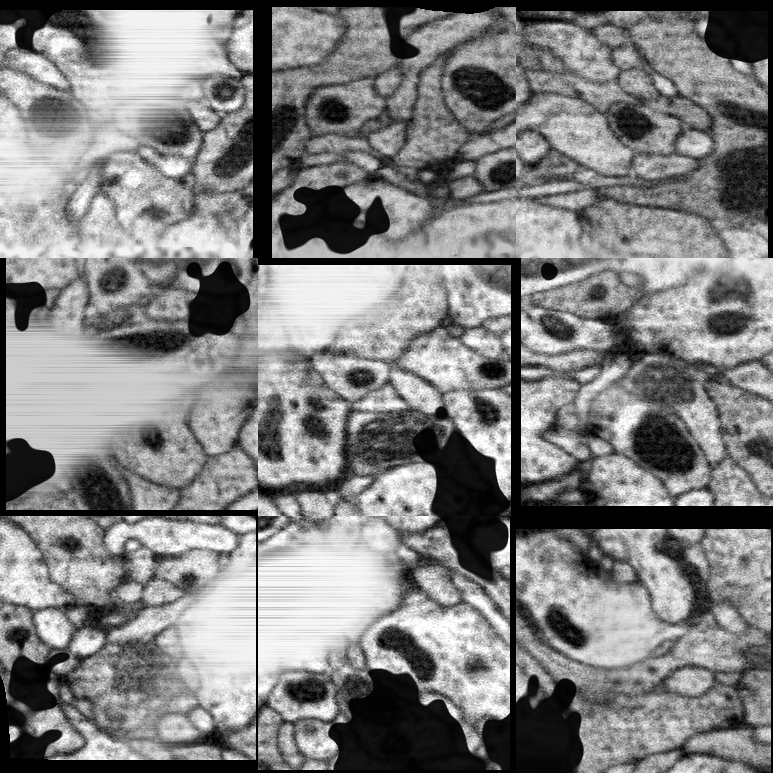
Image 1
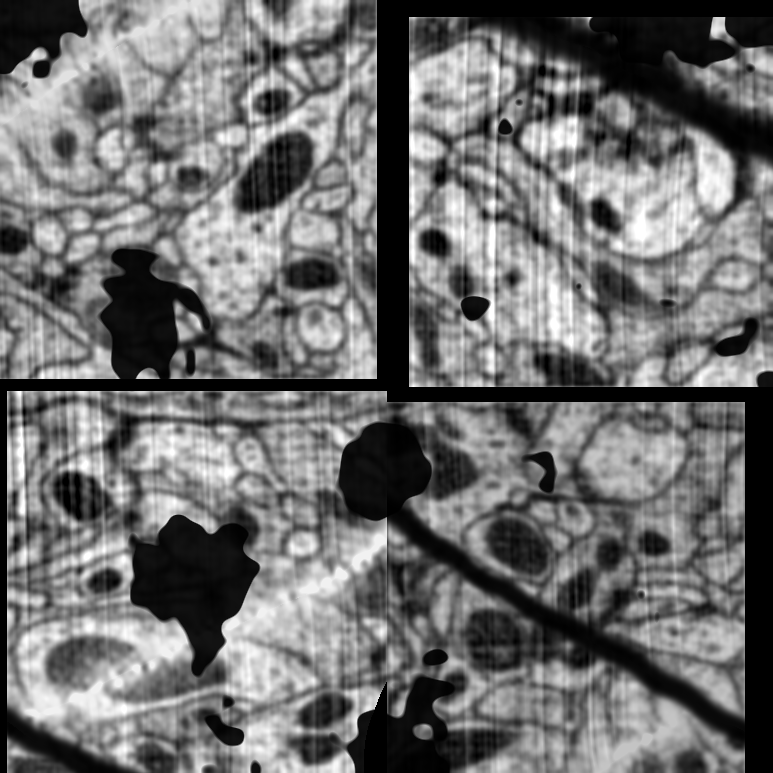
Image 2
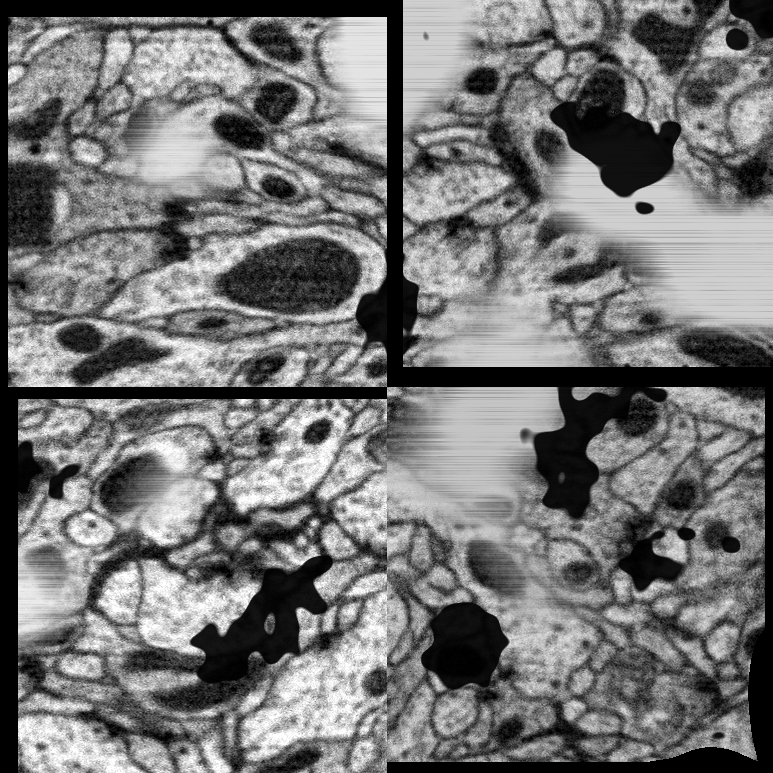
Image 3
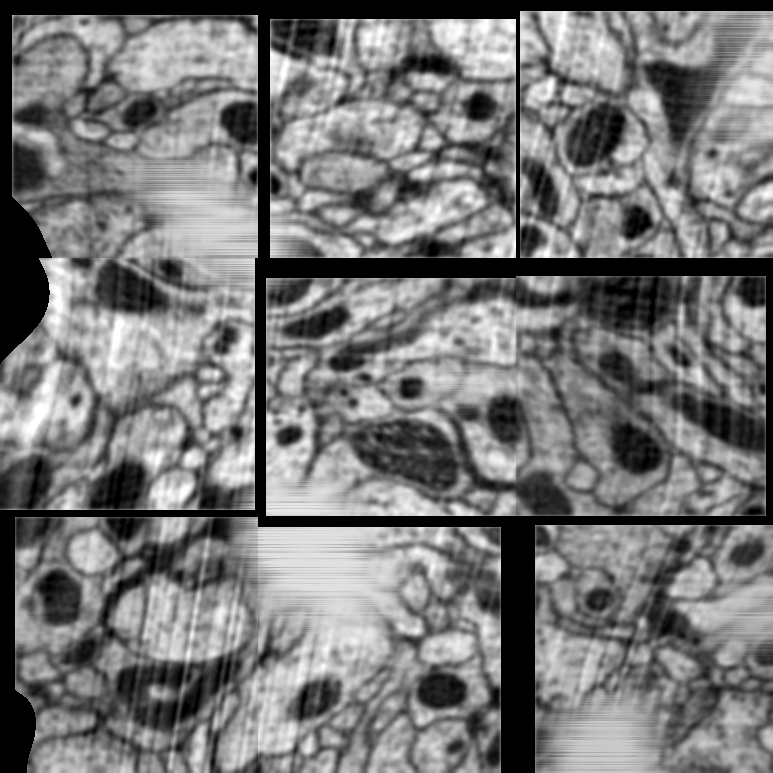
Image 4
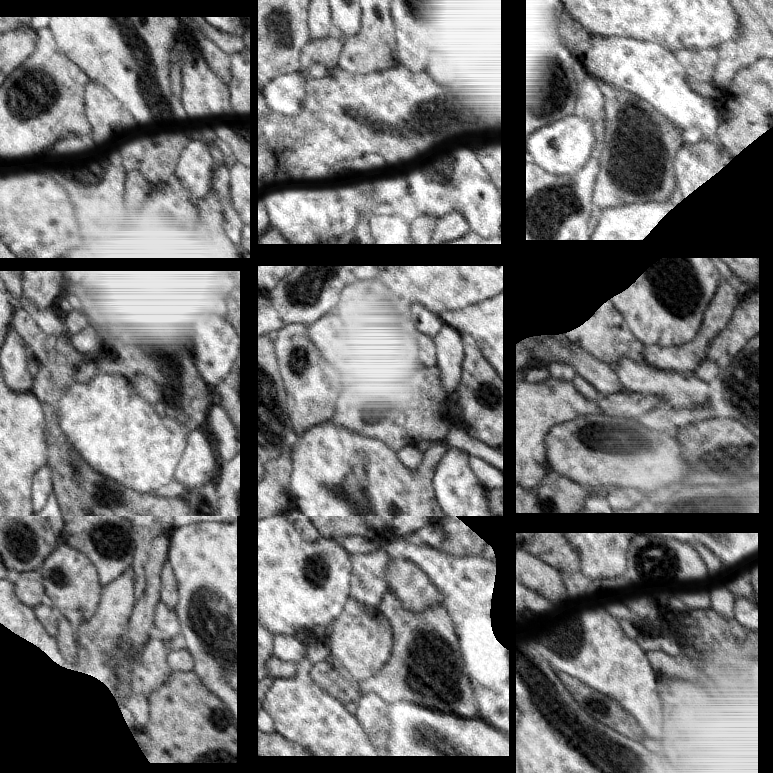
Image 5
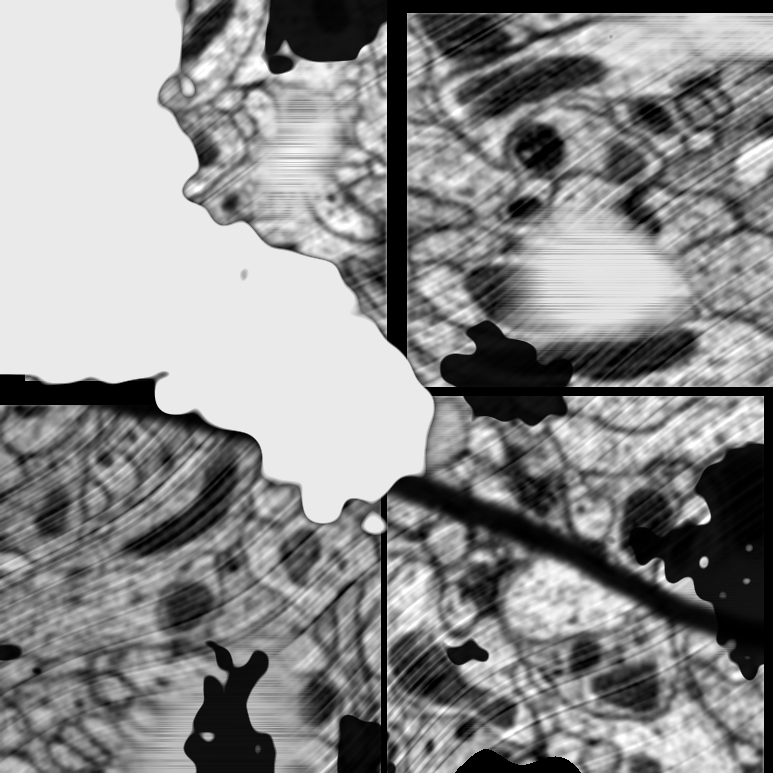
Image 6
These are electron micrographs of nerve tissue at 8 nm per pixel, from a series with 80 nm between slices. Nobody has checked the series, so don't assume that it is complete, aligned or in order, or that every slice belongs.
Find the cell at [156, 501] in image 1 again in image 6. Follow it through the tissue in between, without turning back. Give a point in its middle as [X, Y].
[128, 433]

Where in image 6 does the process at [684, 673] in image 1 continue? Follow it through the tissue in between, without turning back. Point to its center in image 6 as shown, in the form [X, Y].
[707, 642]

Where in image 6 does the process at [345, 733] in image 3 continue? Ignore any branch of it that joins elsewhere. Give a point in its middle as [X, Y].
[472, 671]

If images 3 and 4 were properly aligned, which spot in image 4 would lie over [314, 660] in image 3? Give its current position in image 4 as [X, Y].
[258, 670]

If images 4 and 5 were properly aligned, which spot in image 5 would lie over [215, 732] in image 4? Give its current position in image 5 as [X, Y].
[40, 507]

